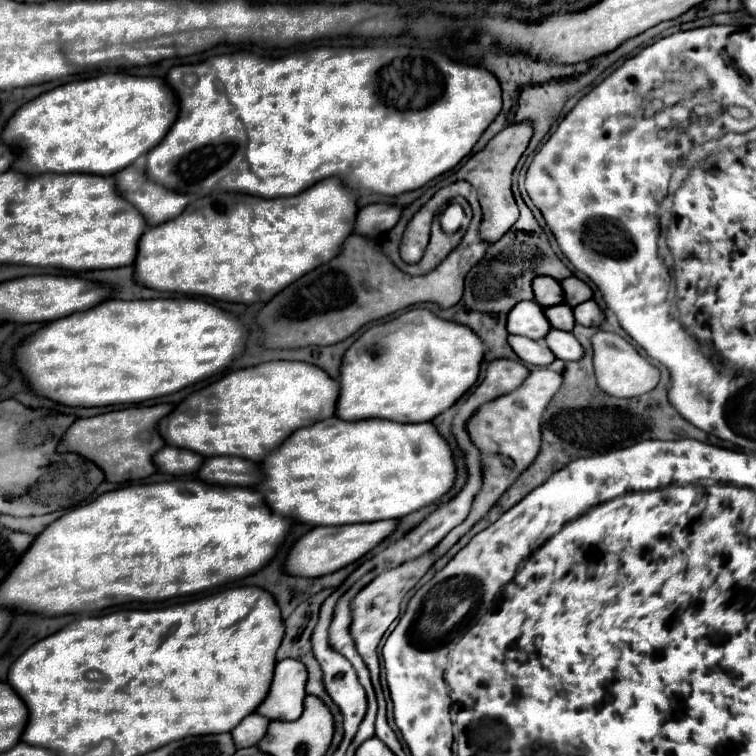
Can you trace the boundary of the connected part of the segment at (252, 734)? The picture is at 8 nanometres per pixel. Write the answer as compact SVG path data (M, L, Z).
M253 712L251 716L247 716L245 720L241 720L241 724L235 728L235 734L231 730L231 736L235 736L235 746L237 748L249 748L249 746L255 746L259 744L259 740L267 734L267 728L269 728L269 722L265 716Z

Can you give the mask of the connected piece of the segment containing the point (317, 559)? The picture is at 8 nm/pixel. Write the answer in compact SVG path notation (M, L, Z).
M381 520L375 524L351 524L343 528L317 526L293 544L287 556L287 562L285 562L285 570L293 576L305 576L305 578L317 578L323 574L331 574L339 568L345 568L347 564L357 562L367 552L371 552L397 528L397 524L399 524L397 520Z

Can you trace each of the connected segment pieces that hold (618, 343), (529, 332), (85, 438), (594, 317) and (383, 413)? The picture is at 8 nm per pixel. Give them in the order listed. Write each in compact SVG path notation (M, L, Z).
M599 330L593 338L593 364L595 364L595 376L597 376L597 384L599 388L603 388L603 392L615 396L615 398L633 398L633 396L641 396L649 390L653 390L661 378L659 368L655 368L653 364L649 364L637 350L635 346L631 346L625 338L621 338L615 332L603 332Z
M519 302L507 320L507 330L509 334L519 334L527 336L531 340L543 340L549 330L551 322L545 316L545 310L535 302Z
M155 404L155 406L131 406L123 410L111 410L91 418L79 418L71 424L63 438L63 448L71 448L71 452L79 452L89 460L95 460L99 468L103 468L109 482L135 482L143 480L157 472L153 456L165 446L157 424L175 408L175 404Z
M587 300L579 306L575 306L573 312L575 312L575 322L581 326L599 326L605 320L605 314L597 306L595 300Z
M413 308L385 324L371 326L345 352L337 416L345 420L433 420L477 382L483 358L485 344L469 326L443 320L427 308Z

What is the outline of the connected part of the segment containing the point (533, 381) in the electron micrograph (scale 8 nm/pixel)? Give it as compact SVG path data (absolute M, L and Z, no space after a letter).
M549 368L533 370L531 376L527 378L527 382L519 390L515 390L513 394L507 394L499 400L493 400L491 404L485 404L471 418L469 432L471 432L475 444L479 446L481 456L483 456L483 464L485 464L483 490L475 498L473 508L471 508L469 516L465 518L465 522L461 522L457 528L453 528L445 536L445 540L457 542L481 518L485 518L487 512L491 510L491 504L495 504L499 500L499 496L519 478L519 474L535 460L535 456L541 450L541 420L543 420L543 414L545 414L547 406L551 404L551 400L555 398L555 394L559 392L561 384L563 384L563 376L559 372L553 372Z

